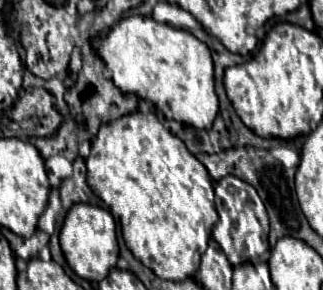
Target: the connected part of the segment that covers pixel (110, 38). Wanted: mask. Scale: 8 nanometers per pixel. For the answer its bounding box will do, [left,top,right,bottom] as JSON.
[93,16,219,130]

